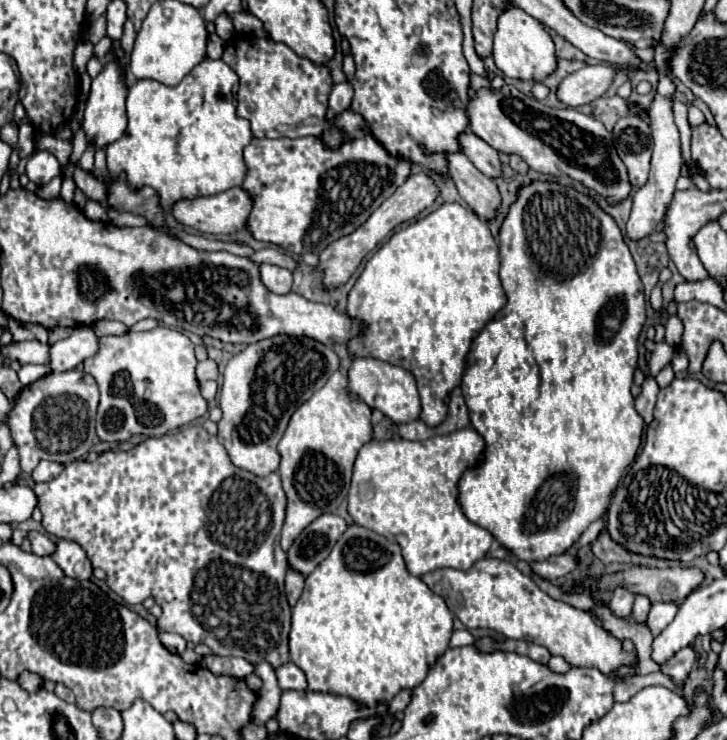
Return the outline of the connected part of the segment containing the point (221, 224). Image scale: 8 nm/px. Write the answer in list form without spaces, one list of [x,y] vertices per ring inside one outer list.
[[[240,187],[208,195],[208,197],[194,197],[194,199],[180,199],[178,203],[172,205],[172,215],[176,221],[180,221],[186,227],[192,227],[202,233],[234,233],[246,227],[248,211],[252,207],[252,201],[248,199],[248,193]]]

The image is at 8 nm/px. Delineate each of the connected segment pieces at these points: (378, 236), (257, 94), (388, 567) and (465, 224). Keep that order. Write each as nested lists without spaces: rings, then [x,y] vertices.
[[[420,171],[416,175],[410,175],[408,181],[404,185],[400,185],[392,197],[388,197],[372,215],[370,219],[360,225],[352,235],[346,235],[344,239],[338,239],[336,243],[330,243],[322,253],[320,253],[320,267],[324,269],[324,283],[328,287],[338,287],[342,283],[346,283],[350,279],[350,275],[356,271],[356,267],[362,263],[362,259],[378,247],[378,243],[382,239],[386,239],[390,235],[390,231],[394,227],[398,227],[400,223],[406,223],[414,217],[418,217],[424,209],[428,209],[436,197],[440,195],[440,187],[434,183],[434,179],[426,173]]]
[[[254,37],[252,43],[228,43],[222,61],[240,77],[236,113],[250,121],[254,137],[322,137],[332,127],[346,139],[372,135],[366,119],[352,109],[328,119],[328,95],[334,85],[328,65],[316,65],[310,59],[296,55],[284,43],[266,37]]]
[[[352,523],[332,553],[306,577],[304,593],[292,609],[290,659],[306,673],[310,691],[346,695],[374,707],[378,701],[390,701],[400,689],[416,687],[428,675],[428,667],[448,649],[454,631],[452,621],[444,599],[432,595],[420,577],[406,571],[396,543]]]
[[[444,203],[442,207],[438,207],[436,211],[432,211],[430,215],[426,215],[424,219],[418,219],[414,223],[410,223],[408,227],[396,231],[390,241],[386,245],[382,245],[374,257],[366,263],[362,275],[358,277],[358,281],[354,283],[350,295],[348,295],[348,315],[350,317],[358,317],[362,321],[368,323],[368,333],[366,333],[366,339],[354,339],[348,343],[348,349],[352,351],[354,357],[376,357],[376,359],[382,359],[386,363],[392,363],[392,365],[400,365],[404,367],[406,371],[410,371],[414,377],[416,377],[416,385],[418,385],[418,393],[420,393],[420,399],[422,399],[422,415],[420,419],[428,425],[428,427],[436,427],[440,425],[446,415],[448,415],[448,406],[445,404],[444,399],[462,383],[462,377],[464,377],[464,371],[466,371],[466,359],[468,359],[468,353],[470,353],[470,347],[472,347],[472,341],[476,339],[476,335],[484,329],[484,325],[504,307],[506,303],[506,293],[502,289],[502,283],[500,283],[500,277],[498,277],[498,269],[500,269],[500,257],[498,257],[498,245],[486,225],[486,221],[482,221],[474,211],[458,205],[458,203]]]

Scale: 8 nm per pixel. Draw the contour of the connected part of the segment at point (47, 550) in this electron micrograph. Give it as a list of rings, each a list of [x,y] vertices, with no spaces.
[[[30,531],[28,537],[30,537],[30,543],[32,543],[32,553],[44,557],[44,555],[52,555],[56,551],[56,541],[52,537],[38,533],[38,531]]]

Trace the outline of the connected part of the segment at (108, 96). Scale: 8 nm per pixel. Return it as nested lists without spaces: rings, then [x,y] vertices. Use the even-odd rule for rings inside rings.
[[[114,57],[110,63],[104,65],[104,69],[98,73],[98,77],[92,81],[92,89],[86,101],[84,111],[84,131],[90,143],[96,147],[106,147],[108,143],[120,139],[126,131],[126,95],[128,95],[128,83],[124,79],[124,67],[118,57]]]

